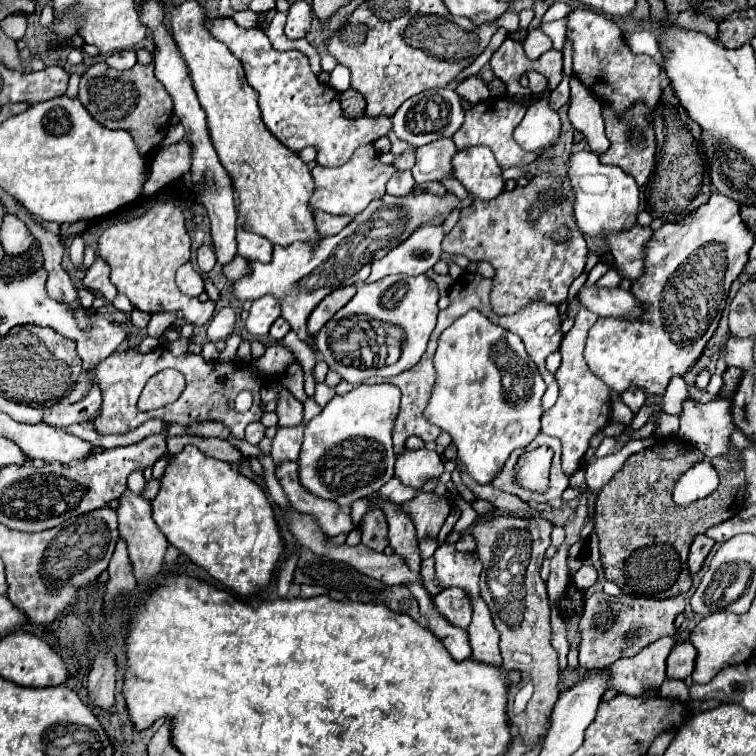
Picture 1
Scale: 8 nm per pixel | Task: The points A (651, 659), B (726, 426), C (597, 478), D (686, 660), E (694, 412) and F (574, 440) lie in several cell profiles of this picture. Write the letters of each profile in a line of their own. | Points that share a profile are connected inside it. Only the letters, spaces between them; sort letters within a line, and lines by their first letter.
A
B E
C
D
F

